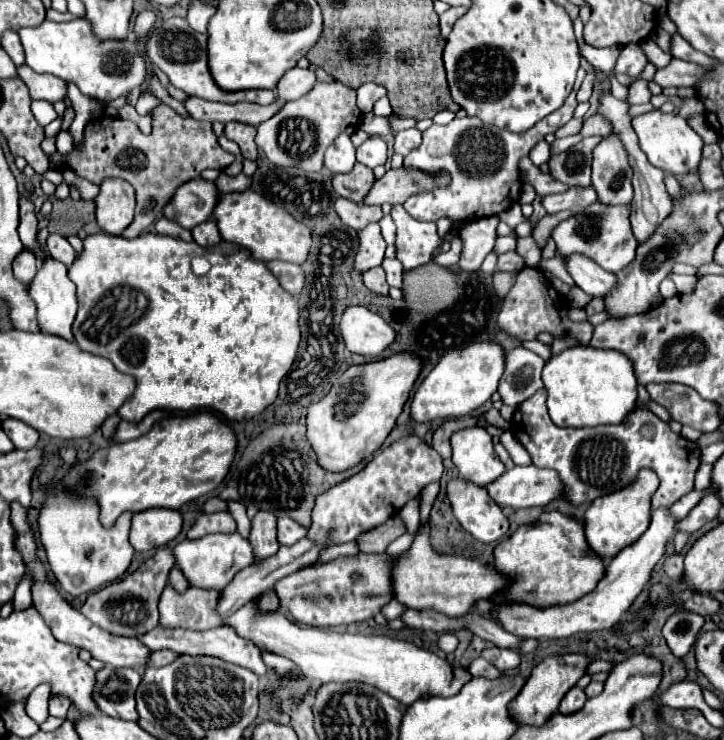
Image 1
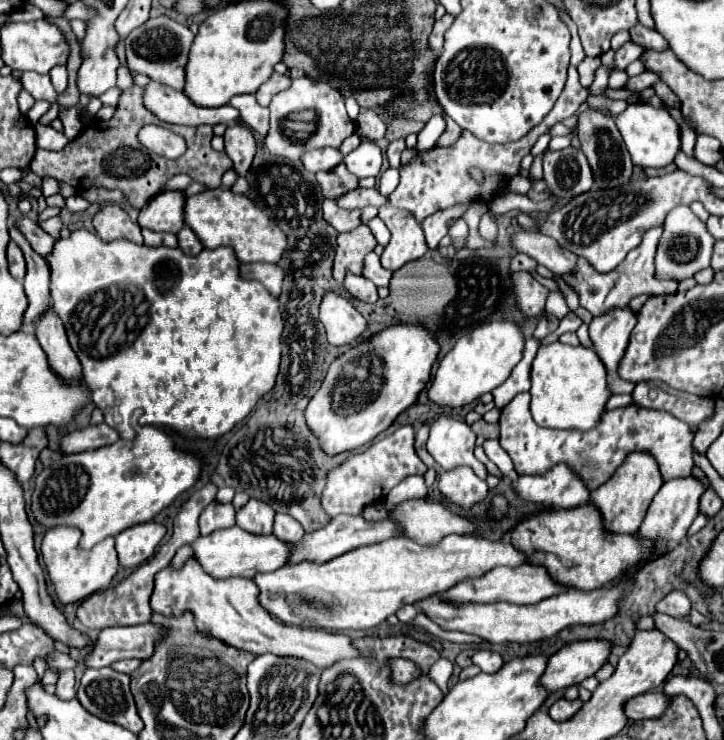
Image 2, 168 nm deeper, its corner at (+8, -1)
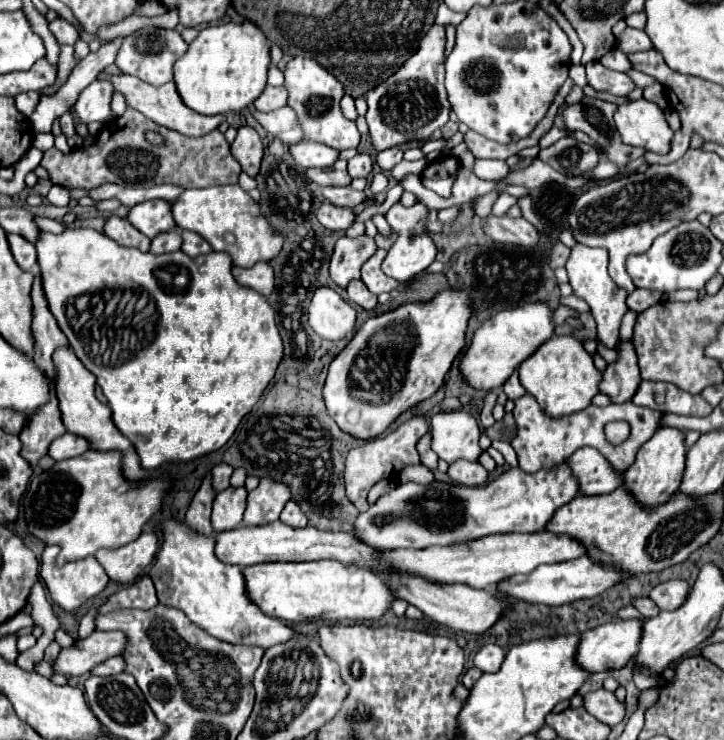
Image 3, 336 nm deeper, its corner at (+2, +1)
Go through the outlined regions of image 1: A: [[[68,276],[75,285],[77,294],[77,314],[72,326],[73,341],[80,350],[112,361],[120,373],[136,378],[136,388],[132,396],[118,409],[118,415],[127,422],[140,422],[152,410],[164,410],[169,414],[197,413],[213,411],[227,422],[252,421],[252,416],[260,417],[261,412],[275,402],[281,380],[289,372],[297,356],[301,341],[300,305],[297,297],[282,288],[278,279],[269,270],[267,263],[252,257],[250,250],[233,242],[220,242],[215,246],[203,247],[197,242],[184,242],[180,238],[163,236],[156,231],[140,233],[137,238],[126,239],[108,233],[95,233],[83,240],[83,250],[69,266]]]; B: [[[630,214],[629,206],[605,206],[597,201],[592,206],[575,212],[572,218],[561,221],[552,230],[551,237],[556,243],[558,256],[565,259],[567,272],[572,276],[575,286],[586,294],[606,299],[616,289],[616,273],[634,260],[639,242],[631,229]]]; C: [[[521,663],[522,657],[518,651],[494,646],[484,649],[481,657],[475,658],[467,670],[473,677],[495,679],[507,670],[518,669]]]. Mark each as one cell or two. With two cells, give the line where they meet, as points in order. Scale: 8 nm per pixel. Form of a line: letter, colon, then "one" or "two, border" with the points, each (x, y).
A: one
B: two, border (565, 259), (574, 253), (580, 253), (589, 257), (604, 269), (611, 271), (614, 275)
C: two, border (481, 657), (487, 659), (502, 672)

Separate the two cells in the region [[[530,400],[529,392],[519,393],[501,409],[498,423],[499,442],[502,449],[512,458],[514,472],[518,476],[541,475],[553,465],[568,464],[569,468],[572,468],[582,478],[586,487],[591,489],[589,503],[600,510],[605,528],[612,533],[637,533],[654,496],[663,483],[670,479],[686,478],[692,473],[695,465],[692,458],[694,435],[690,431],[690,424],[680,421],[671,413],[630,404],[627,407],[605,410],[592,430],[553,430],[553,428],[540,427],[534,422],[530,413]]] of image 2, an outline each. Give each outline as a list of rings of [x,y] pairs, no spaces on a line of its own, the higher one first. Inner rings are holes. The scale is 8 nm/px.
[[[529,392],[519,393],[501,409],[499,419],[500,446],[514,464],[517,475],[541,475],[551,466],[566,463],[582,478],[588,489],[608,482],[629,453],[641,451],[658,462],[663,480],[686,478],[694,468],[693,439],[690,424],[666,411],[647,409],[636,404],[605,410],[592,430],[565,430],[540,427],[530,413]]]
[[[632,452],[616,469],[611,479],[608,479],[608,482],[591,490],[589,503],[600,510],[601,519],[608,531],[616,534],[637,533],[654,496],[663,483],[665,481],[656,459],[645,452]]]

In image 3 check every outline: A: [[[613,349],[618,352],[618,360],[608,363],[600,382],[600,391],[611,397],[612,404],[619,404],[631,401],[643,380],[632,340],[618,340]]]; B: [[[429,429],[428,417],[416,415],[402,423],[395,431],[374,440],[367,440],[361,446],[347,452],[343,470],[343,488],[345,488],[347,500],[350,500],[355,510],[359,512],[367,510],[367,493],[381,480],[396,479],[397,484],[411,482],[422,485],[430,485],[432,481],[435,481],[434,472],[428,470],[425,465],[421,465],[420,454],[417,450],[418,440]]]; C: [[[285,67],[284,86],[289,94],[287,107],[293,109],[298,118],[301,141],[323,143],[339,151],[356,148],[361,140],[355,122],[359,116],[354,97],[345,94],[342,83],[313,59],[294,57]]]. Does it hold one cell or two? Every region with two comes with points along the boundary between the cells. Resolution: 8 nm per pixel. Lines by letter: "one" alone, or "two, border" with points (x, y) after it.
A: one
B: two, border (420, 464), (405, 467), (396, 478)
C: two, border (344, 93), (340, 99), (340, 109), (347, 117), (354, 121)

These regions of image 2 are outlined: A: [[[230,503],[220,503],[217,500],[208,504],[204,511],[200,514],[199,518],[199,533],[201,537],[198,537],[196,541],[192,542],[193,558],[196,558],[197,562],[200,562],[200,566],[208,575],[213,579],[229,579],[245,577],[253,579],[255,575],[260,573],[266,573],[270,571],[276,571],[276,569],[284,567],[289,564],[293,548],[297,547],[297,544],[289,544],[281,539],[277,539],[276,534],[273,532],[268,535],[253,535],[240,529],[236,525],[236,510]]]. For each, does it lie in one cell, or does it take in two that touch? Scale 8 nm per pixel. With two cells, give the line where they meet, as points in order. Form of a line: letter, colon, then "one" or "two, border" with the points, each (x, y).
A: two, border (235, 524), (218, 529), (201, 536)

